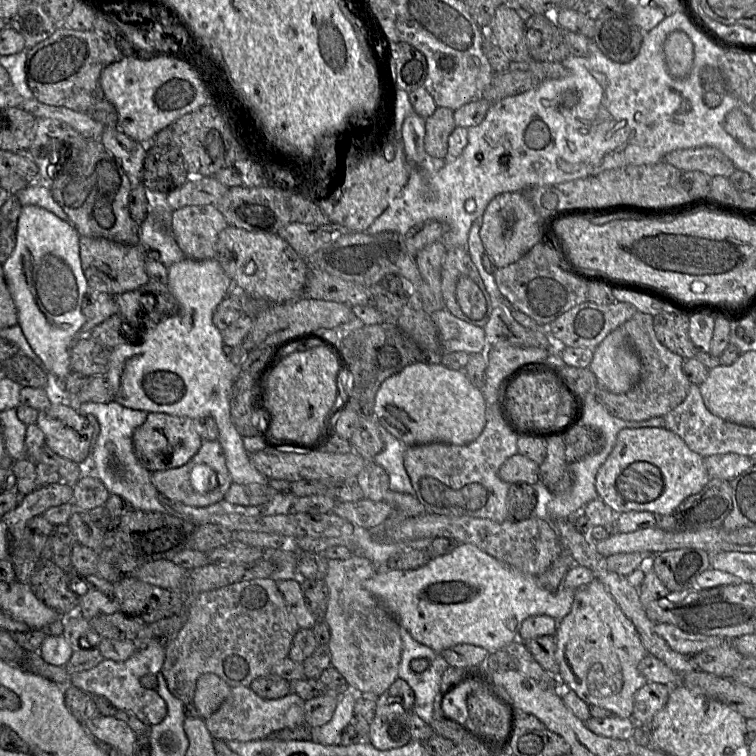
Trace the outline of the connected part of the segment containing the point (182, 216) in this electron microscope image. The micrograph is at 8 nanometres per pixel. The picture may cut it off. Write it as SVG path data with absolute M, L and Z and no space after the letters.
M215 205L184 206L172 211L171 233L187 258L215 258L218 235L227 226Z

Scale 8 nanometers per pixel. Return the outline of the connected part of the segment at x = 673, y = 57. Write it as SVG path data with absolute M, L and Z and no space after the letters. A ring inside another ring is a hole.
M681 31L671 32L664 42L666 69L671 77L688 76L694 61L694 47L689 36Z

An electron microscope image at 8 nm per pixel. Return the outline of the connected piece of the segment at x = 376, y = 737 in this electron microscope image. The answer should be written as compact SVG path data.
M387 691L378 696L367 741L378 750L400 748L408 744L412 740L408 713Z

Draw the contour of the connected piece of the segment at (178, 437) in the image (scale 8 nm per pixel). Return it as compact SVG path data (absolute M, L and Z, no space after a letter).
M149 412L145 422L133 434L134 452L149 472L183 466L198 452L201 445L202 439L196 430L195 420L187 416Z

